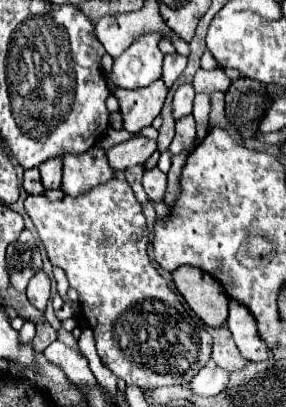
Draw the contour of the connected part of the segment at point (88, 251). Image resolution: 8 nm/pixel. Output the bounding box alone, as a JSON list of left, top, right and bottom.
[25,178,211,390]

